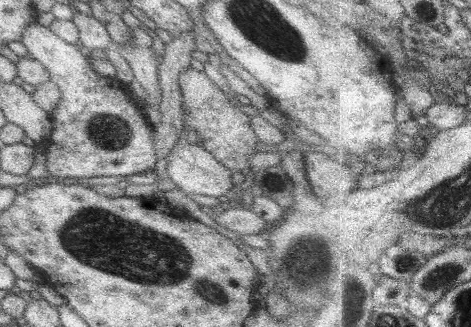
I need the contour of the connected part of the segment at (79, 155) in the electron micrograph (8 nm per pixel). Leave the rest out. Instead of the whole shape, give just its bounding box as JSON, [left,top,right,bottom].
[20,23,157,178]

